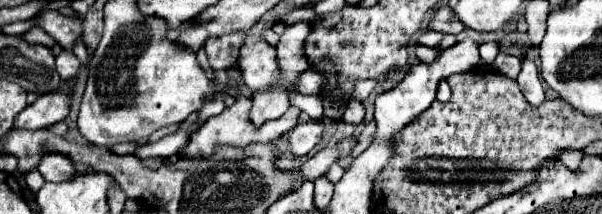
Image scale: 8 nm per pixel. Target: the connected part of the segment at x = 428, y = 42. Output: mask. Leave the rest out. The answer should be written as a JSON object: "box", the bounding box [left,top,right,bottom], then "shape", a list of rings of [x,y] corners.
{"box":[415,31,445,47],"shape":[[[428,31],[428,32],[421,34],[416,39],[415,43],[417,43],[419,45],[433,47],[436,44],[438,44],[443,39],[444,36],[445,36],[445,34],[443,34],[443,33],[439,33],[439,32],[435,32],[435,31]]]}

